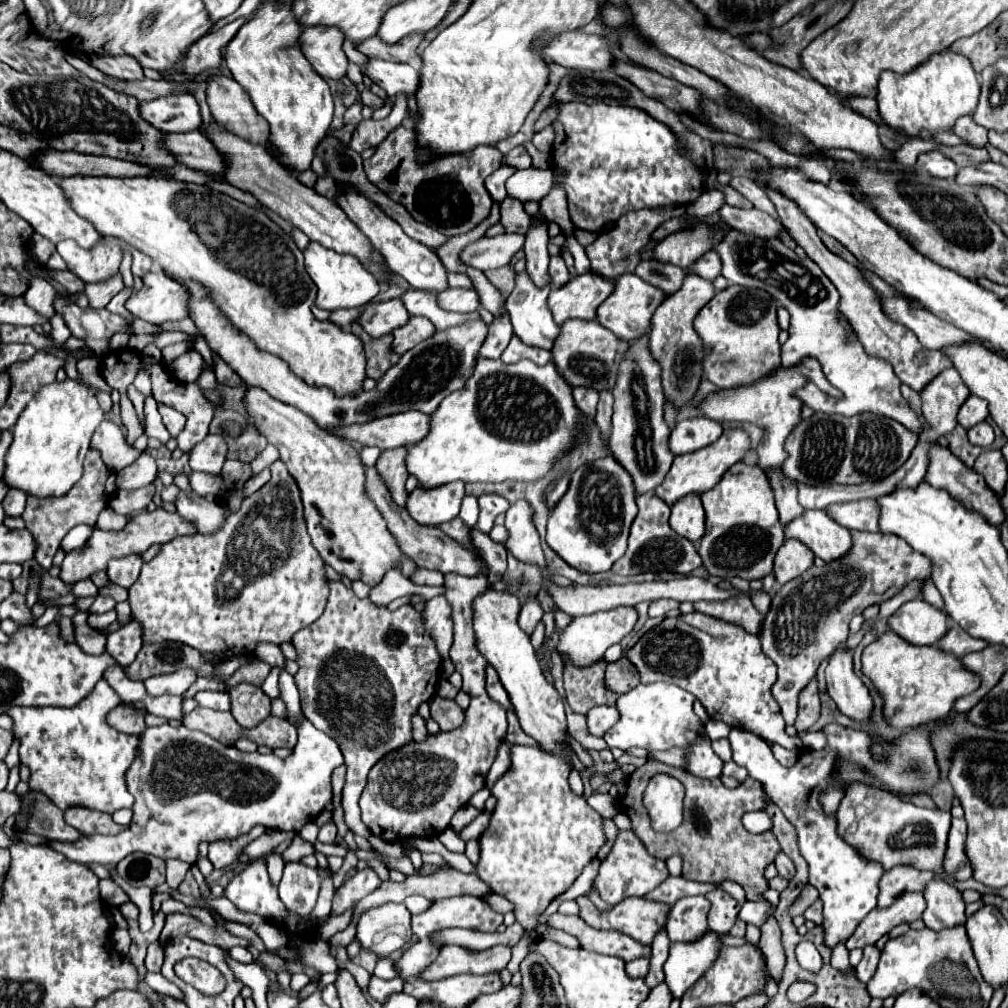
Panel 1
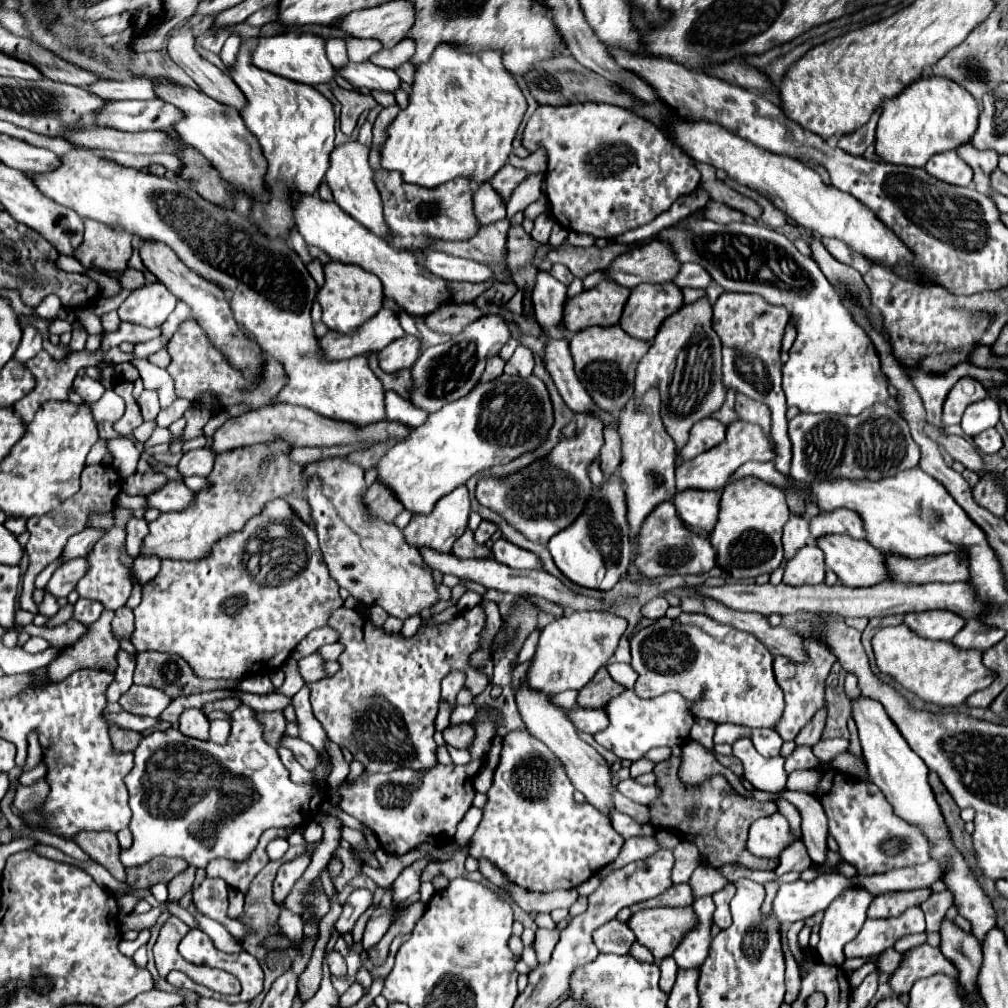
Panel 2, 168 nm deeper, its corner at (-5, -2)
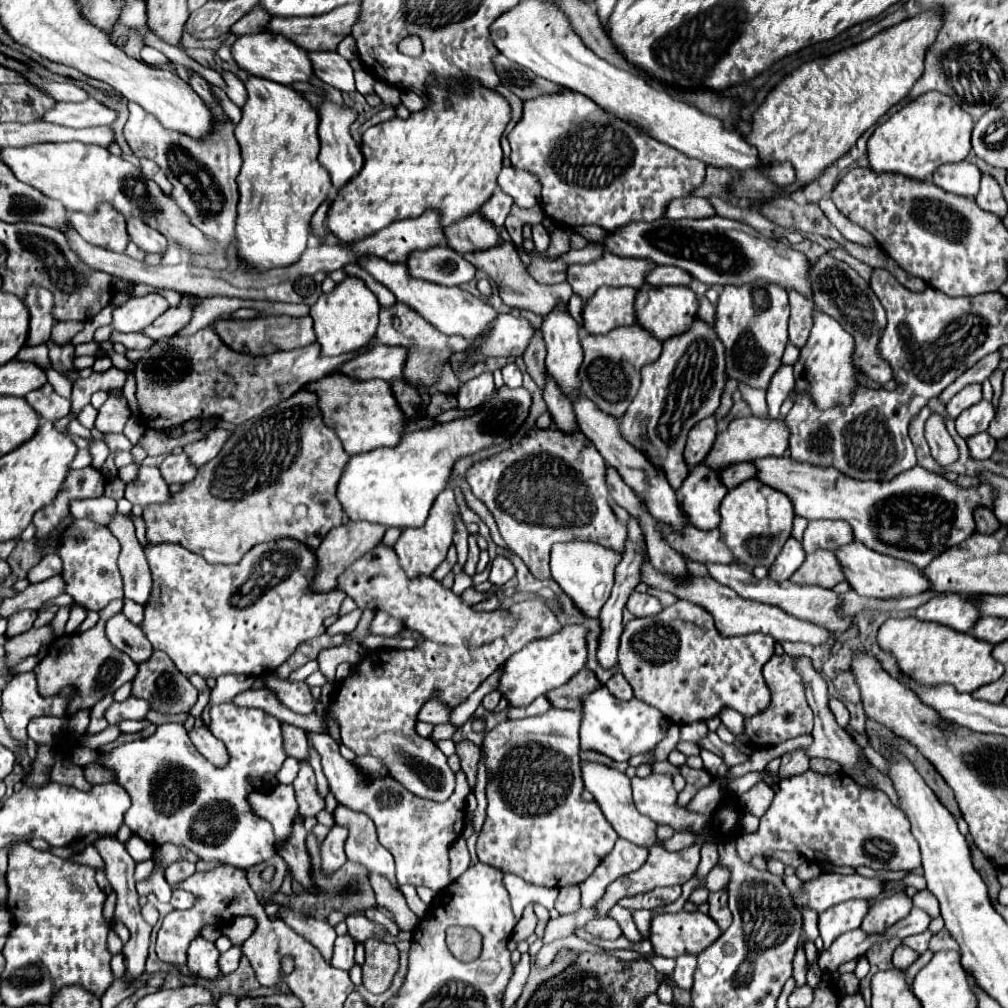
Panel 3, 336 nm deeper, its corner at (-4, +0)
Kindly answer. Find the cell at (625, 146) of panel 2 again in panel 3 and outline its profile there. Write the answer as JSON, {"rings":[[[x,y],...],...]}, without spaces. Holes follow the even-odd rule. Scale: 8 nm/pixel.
{"rings":[[[562,91],[524,101],[524,115],[508,135],[508,141],[512,141],[512,167],[538,175],[546,217],[564,227],[598,225],[606,231],[616,231],[628,223],[656,221],[664,217],[666,205],[672,199],[688,197],[706,177],[706,165],[702,165],[702,161],[688,159],[676,149],[636,133],[634,127],[618,121],[618,117],[606,113],[606,109],[598,109],[598,105],[582,97],[582,93]]]}

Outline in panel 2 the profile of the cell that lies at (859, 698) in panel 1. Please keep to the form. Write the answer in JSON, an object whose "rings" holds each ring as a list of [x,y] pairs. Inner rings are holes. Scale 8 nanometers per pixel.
{"rings":[[[861,697],[859,701],[853,701],[851,705],[853,705],[853,719],[859,727],[859,741],[861,741],[863,757],[865,757],[865,763],[869,769],[869,779],[883,791],[883,795],[891,803],[895,815],[899,815],[901,819],[905,819],[913,827],[919,827],[919,831],[923,831],[923,835],[927,837],[927,841],[931,845],[931,849],[929,849],[931,859],[945,867],[941,881],[945,883],[947,891],[953,895],[953,905],[957,907],[959,915],[971,923],[971,933],[983,945],[987,931],[997,927],[997,913],[993,909],[991,899],[979,885],[973,869],[967,865],[965,857],[955,847],[951,831],[943,819],[941,807],[937,805],[931,785],[927,781],[927,773],[929,773],[927,765],[907,745],[907,741],[903,739],[899,729],[891,723],[891,719],[883,711],[883,707],[879,707],[879,703],[875,703],[873,699]]]}

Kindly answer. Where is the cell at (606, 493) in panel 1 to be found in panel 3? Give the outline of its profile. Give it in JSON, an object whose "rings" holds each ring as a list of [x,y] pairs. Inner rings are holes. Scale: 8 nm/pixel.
{"rings":[[[570,541],[558,543],[550,553],[550,569],[552,579],[562,587],[564,593],[572,597],[576,607],[588,617],[598,617],[602,605],[608,601],[612,585],[614,585],[614,567],[620,563],[620,553],[614,549],[604,549],[596,541]]]}

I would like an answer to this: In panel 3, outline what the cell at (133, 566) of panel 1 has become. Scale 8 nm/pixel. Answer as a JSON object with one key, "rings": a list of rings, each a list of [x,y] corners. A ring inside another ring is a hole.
{"rings":[[[124,601],[124,609],[122,609],[122,613],[124,613],[130,621],[134,621],[136,625],[140,625],[140,623],[142,623],[144,607],[142,607],[140,603],[136,603],[136,601]]]}

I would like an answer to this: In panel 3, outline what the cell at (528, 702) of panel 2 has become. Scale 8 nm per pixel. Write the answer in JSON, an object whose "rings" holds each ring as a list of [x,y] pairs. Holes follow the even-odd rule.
{"rings":[[[582,761],[582,779],[584,779],[584,789],[590,791],[594,795],[594,801],[598,803],[598,807],[602,809],[604,817],[608,819],[608,823],[614,827],[614,831],[620,837],[626,837],[628,841],[636,843],[636,845],[646,845],[652,847],[656,841],[656,823],[650,821],[650,817],[644,817],[636,811],[634,801],[632,801],[632,791],[630,791],[630,779],[620,773],[614,767],[608,767],[604,763],[596,763],[596,761]]]}

